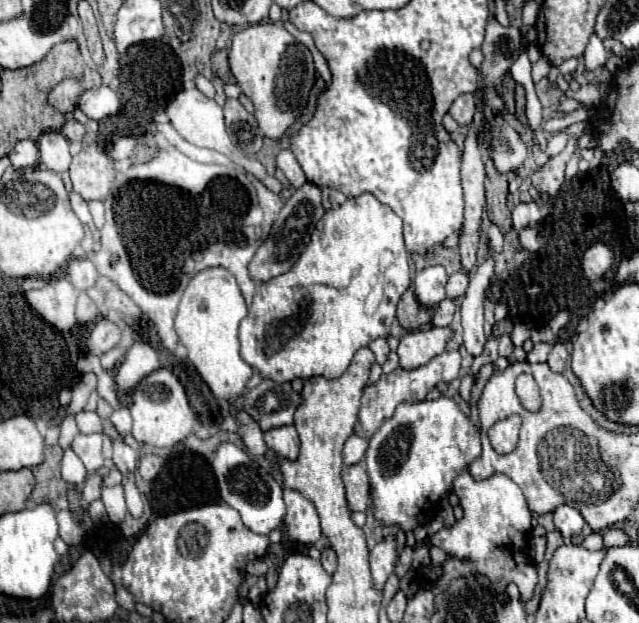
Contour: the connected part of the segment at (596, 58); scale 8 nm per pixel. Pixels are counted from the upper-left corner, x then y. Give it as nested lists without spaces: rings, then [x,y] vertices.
[[[594,34],[588,42],[588,48],[584,51],[584,66],[588,72],[592,72],[594,68],[598,66],[605,65],[611,53],[608,48],[602,44],[602,40]]]

